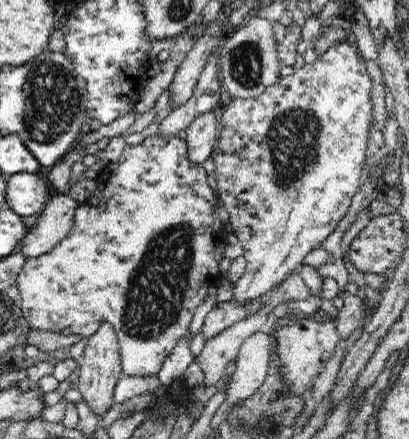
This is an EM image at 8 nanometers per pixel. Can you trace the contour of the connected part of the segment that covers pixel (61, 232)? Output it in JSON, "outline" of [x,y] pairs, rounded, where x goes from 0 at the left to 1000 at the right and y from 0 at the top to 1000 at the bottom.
{"outline":[[[164,440],[130,442],[100,478],[88,510],[51,549],[44,572],[81,588],[122,572],[181,517],[191,469],[193,460],[174,453]]]}

